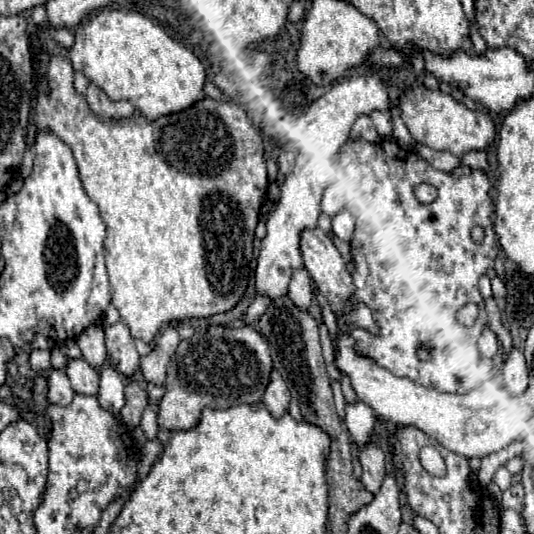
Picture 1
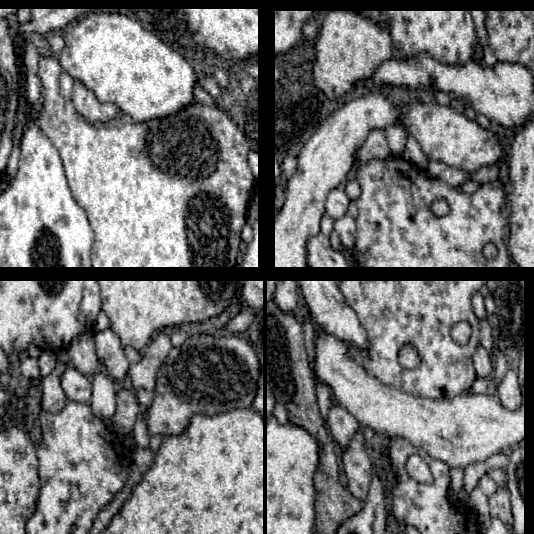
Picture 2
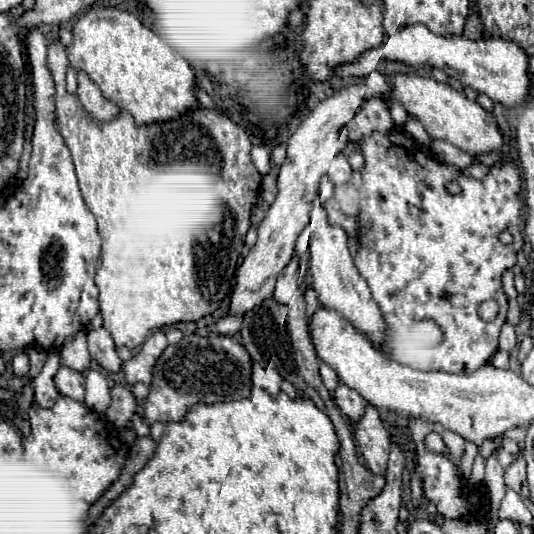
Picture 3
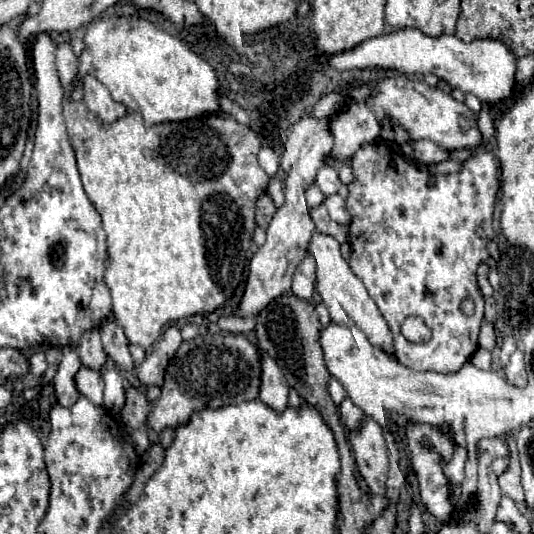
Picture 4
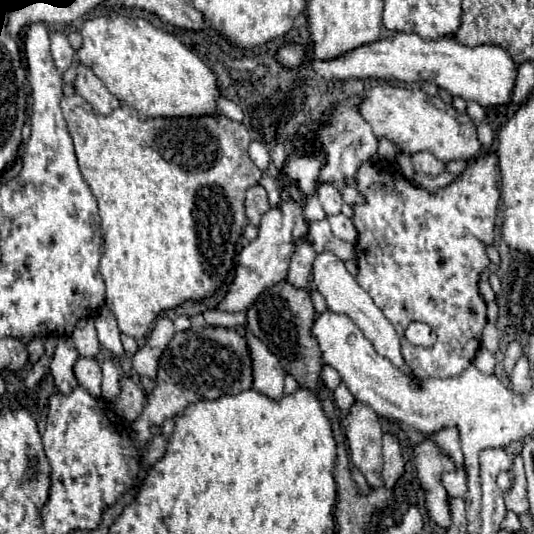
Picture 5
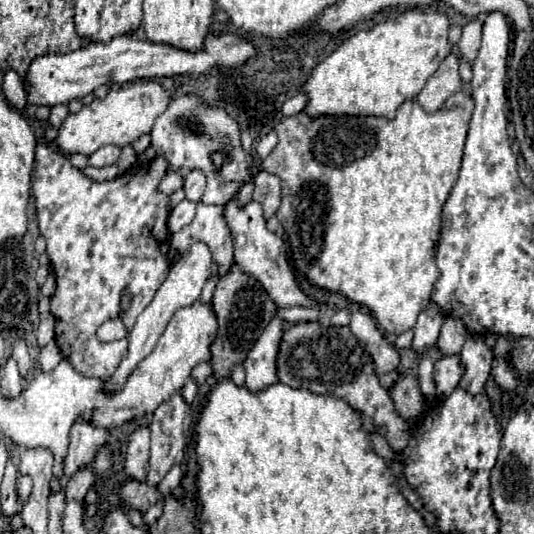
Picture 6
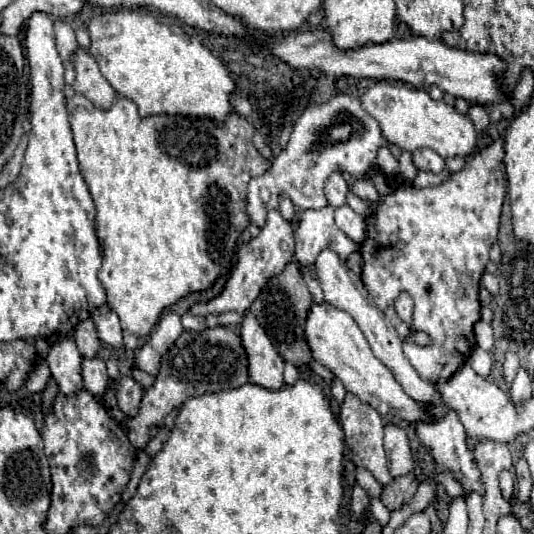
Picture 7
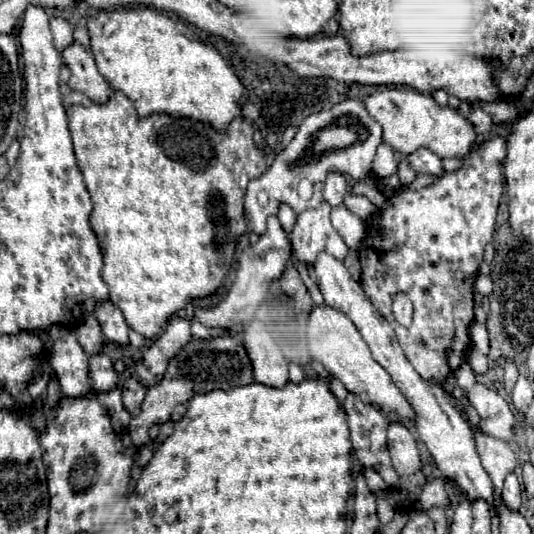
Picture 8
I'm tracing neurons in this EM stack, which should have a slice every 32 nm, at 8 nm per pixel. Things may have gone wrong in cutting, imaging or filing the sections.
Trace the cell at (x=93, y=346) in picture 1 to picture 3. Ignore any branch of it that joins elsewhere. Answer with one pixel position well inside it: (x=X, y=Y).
(x=74, y=353)

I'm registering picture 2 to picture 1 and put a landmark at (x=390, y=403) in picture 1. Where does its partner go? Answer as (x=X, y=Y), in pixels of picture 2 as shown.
(x=375, y=410)

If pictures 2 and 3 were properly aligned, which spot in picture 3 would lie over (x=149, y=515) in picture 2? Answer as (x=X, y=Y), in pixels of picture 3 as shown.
(x=153, y=500)

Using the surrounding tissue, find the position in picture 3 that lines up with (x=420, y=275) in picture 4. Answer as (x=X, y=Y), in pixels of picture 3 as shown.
(x=438, y=277)

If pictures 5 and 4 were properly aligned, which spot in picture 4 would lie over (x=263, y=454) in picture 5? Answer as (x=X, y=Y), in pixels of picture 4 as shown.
(x=265, y=462)

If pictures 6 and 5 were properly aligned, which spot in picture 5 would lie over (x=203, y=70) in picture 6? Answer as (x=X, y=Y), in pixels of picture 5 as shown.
(x=320, y=74)

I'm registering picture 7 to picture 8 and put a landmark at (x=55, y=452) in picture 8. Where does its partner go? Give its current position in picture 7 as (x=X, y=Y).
(x=57, y=442)

